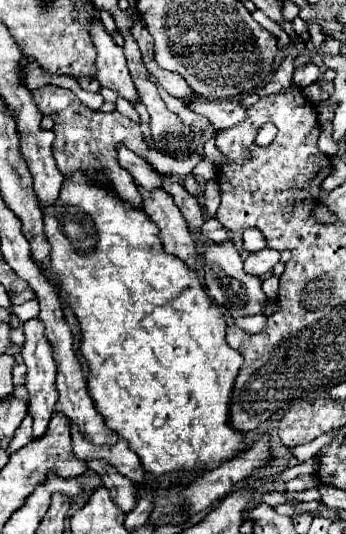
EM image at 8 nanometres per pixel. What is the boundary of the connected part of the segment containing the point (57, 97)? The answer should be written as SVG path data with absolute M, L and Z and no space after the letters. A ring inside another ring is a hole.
M43 86L33 92L33 98L43 114L49 114L55 122L55 158L57 158L57 168L61 174L67 178L77 170L85 170L87 176L97 180L103 186L115 188L115 192L129 204L141 206L141 194L137 192L137 186L123 168L119 168L119 162L115 160L115 146L125 144L139 156L165 156L163 152L155 152L147 146L143 140L141 128L137 122L129 120L127 116L119 114L117 110L103 114L103 112L93 112L87 110L79 100L69 92L61 90L57 86Z

